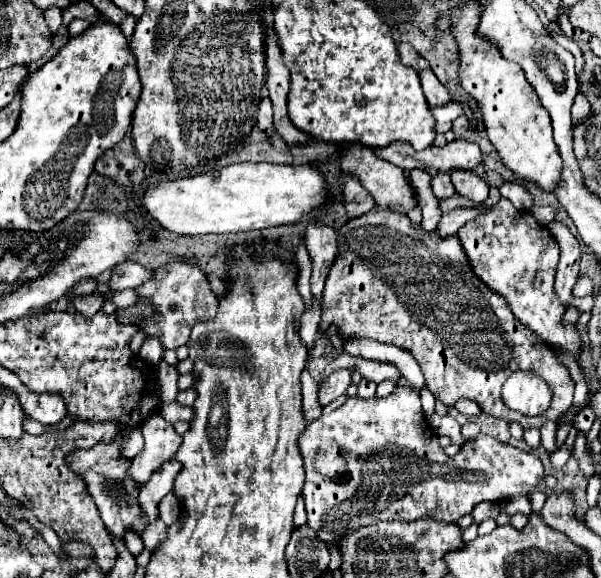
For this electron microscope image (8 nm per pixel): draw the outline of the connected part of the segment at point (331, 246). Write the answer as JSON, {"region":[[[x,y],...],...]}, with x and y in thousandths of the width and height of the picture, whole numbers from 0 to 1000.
{"region":[[[512,388],[512,401],[509,401],[509,429],[519,450],[519,481],[516,481],[516,495],[519,495],[519,509],[522,516],[536,512],[536,498],[539,498],[539,484],[549,471],[549,460],[562,439],[562,419],[559,419],[559,401],[546,391],[536,388]]]}

